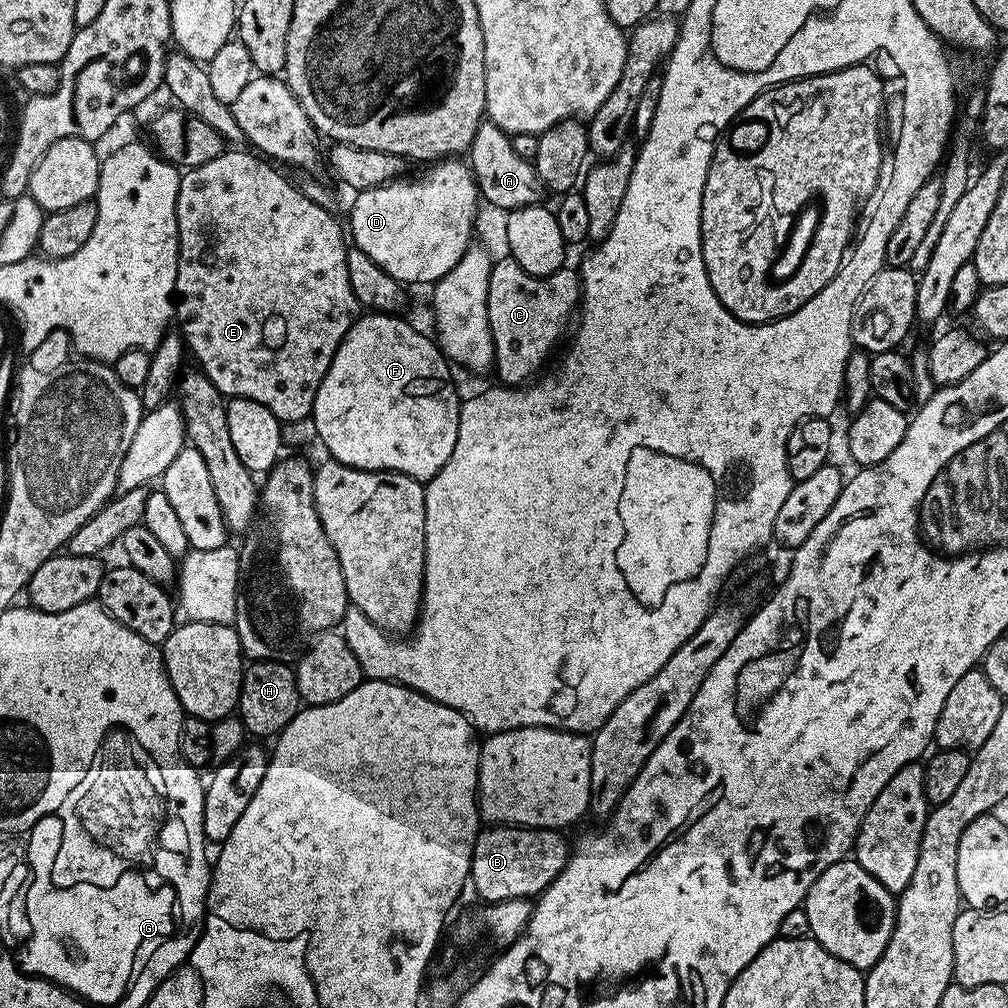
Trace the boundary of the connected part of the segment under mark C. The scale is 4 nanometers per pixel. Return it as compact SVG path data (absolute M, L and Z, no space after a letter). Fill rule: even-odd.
M514 259L498 260L492 265L486 311L490 334L493 335L494 373L501 385L527 385L537 375L535 372L551 358L556 343L563 338L568 328L568 319L571 316L573 319L577 311L579 287L548 288L548 284L547 279L522 270L522 266L518 266Z

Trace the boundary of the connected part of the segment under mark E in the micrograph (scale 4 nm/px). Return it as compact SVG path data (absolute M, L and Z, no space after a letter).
M226 150L222 154L218 154L218 158L212 159L210 162L202 162L202 166L197 168L189 168L180 177L180 189L178 190L178 202L176 203L176 217L178 218L178 242L180 249L178 250L178 274L176 275L176 295L174 304L174 316L180 320L179 331L182 333L184 343L196 355L199 371L210 378L210 382L214 382L214 386L220 391L220 395L225 398L250 398L254 402L262 402L262 406L266 406L266 410L270 410L270 414L274 414L277 420L283 422L285 420L297 420L298 418L306 418L312 415L312 407L314 406L314 398L318 394L318 386L322 382L322 378L326 378L326 370L330 370L330 362L334 358L334 354L338 350L338 346L342 342L342 338L346 338L346 334L350 330L350 326L356 321L357 316L361 315L362 305L356 299L354 290L350 286L350 274L346 270L346 258L348 257L348 248L346 247L346 232L340 229L340 224L331 215L329 209L318 206L314 202L310 202L310 198L306 198L306 194L294 187L291 179L287 175L283 176L279 172L279 167L273 166L263 155L257 154L255 151L248 152L232 152Z

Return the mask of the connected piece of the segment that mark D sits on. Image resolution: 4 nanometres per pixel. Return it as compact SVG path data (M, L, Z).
M449 158L433 163L424 172L424 176L420 176L417 180L408 180L409 178L397 178L389 180L387 184L379 184L377 188L368 188L365 192L359 193L352 204L352 232L350 228L351 243L358 250L362 250L362 254L366 254L366 258L370 258L378 266L382 266L382 270L386 270L386 274L390 274L401 284L411 286L411 284L427 284L432 286L436 284L444 275L449 274L454 266L458 266L459 259L474 240L474 229L476 227L476 214L478 207L478 189L476 179L472 176L472 169L463 159Z

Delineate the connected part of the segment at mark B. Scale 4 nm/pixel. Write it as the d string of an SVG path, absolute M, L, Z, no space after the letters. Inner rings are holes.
M492 826L489 832L481 831L472 851L470 888L484 899L485 905L501 904L507 900L526 900L544 892L558 878L570 855L570 840L563 831L555 828L521 828L519 826Z

